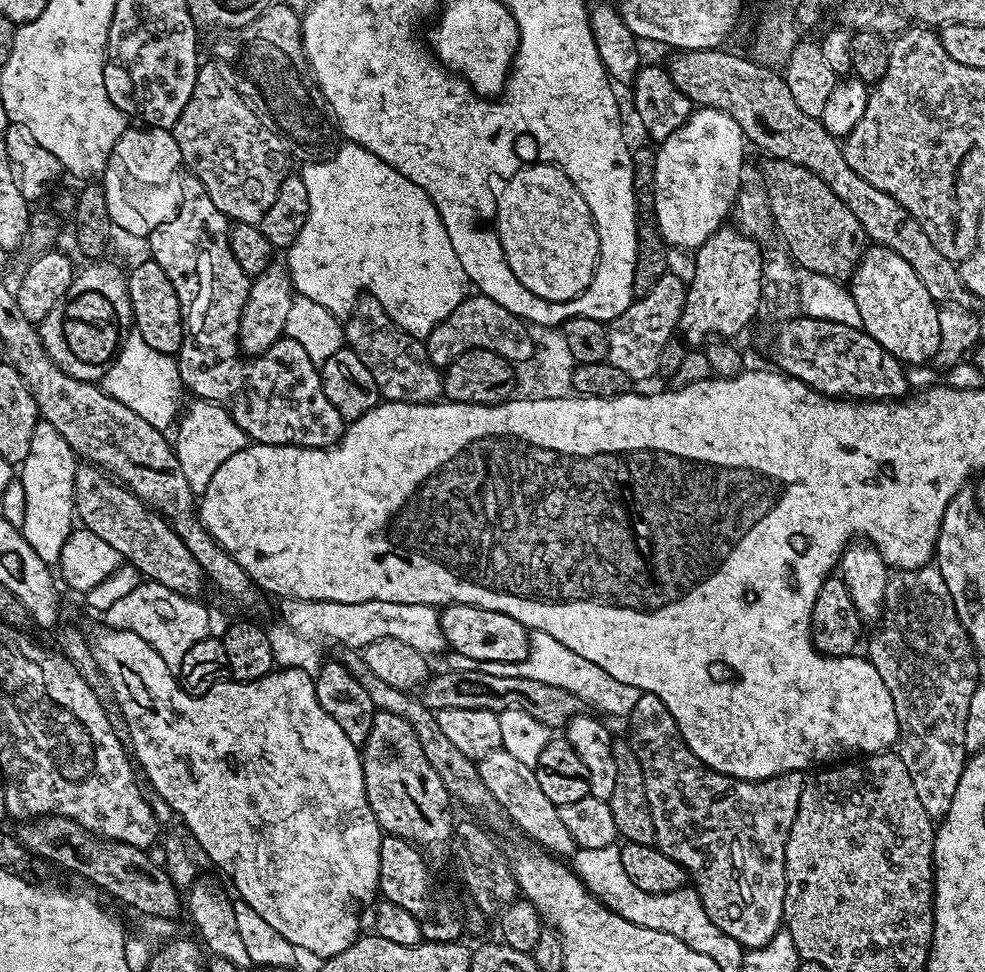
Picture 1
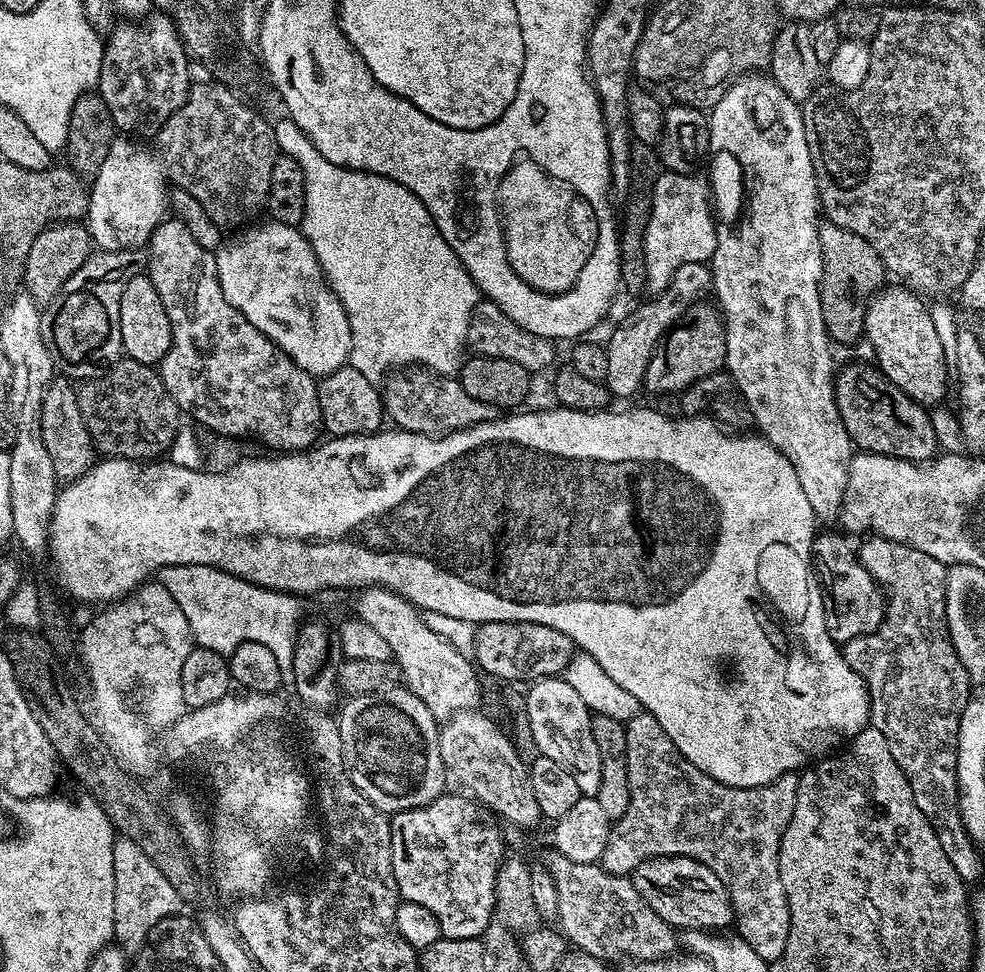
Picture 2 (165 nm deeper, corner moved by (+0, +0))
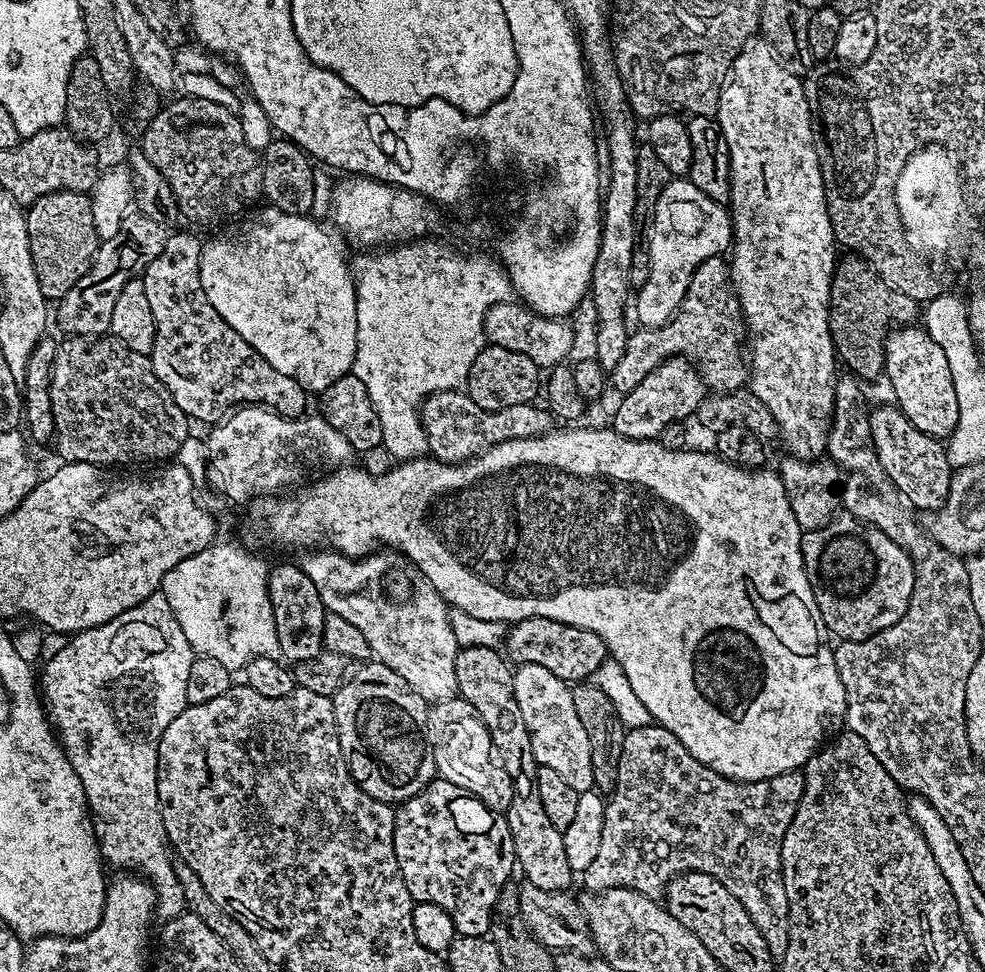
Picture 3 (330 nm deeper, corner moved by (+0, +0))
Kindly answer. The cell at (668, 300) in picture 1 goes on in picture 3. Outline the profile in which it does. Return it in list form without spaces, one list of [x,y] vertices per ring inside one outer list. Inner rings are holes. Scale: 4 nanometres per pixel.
[[[711,256],[706,258],[706,262],[702,262],[688,276],[688,289],[684,294],[684,300],[680,303],[680,310],[672,317],[668,323],[663,324],[660,328],[650,328],[647,330],[636,330],[629,335],[628,341],[624,346],[624,352],[618,358],[618,362],[610,369],[610,384],[617,388],[617,393],[623,394],[634,390],[634,386],[638,386],[638,382],[642,382],[642,378],[646,378],[646,374],[650,374],[650,370],[654,370],[654,366],[658,366],[669,356],[678,356],[683,354],[693,364],[697,365],[701,373],[713,372],[712,377],[707,377],[706,384],[713,393],[739,393],[743,384],[746,384],[746,368],[740,365],[740,360],[736,357],[736,336],[732,332],[724,332],[724,320],[720,316],[716,316],[720,312],[720,295],[726,292],[728,284],[728,265],[720,256]]]

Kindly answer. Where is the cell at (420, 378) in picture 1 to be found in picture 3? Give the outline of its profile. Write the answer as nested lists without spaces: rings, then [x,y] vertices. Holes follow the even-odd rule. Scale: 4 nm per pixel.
[[[467,391],[436,392],[420,406],[420,424],[426,434],[428,452],[444,464],[463,464],[480,452],[507,440],[542,436],[554,428],[554,417],[535,403],[510,406],[506,410],[487,412],[469,398]]]

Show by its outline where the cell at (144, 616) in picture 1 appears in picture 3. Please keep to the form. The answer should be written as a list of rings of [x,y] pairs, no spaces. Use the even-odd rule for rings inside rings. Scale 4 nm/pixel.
[[[157,590],[154,594],[150,594],[150,598],[146,598],[142,602],[138,602],[138,606],[134,606],[130,610],[126,610],[122,614],[118,614],[118,618],[110,618],[110,622],[99,624],[93,628],[87,628],[84,632],[77,632],[66,642],[58,654],[54,658],[50,658],[43,665],[44,680],[42,676],[42,696],[46,701],[47,711],[50,713],[51,719],[54,721],[57,729],[65,728],[72,736],[81,736],[84,744],[88,747],[88,756],[84,752],[76,752],[80,748],[80,744],[76,740],[72,740],[66,744],[68,751],[68,760],[74,766],[74,770],[78,774],[78,778],[84,787],[84,794],[88,798],[88,811],[94,821],[96,829],[96,838],[100,842],[101,857],[109,865],[113,864],[116,868],[137,868],[139,875],[152,885],[153,891],[156,892],[156,910],[155,915],[161,921],[173,920],[176,916],[181,916],[186,910],[184,903],[184,895],[182,894],[182,886],[178,882],[178,874],[173,857],[170,855],[169,845],[166,843],[163,827],[160,823],[160,803],[158,802],[158,790],[156,789],[156,771],[158,770],[158,746],[162,734],[166,730],[166,726],[170,726],[170,722],[174,722],[174,718],[178,718],[178,714],[182,714],[182,710],[188,707],[188,699],[186,698],[186,682],[190,675],[190,666],[194,659],[194,653],[190,642],[186,642],[186,634],[182,634],[182,626],[178,626],[178,618],[176,612],[170,610],[170,602],[166,602],[164,593]]]

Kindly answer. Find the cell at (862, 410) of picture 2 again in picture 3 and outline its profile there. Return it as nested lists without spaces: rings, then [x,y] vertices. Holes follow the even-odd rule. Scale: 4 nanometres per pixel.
[[[891,403],[888,404],[880,404],[876,409],[873,407],[868,413],[870,438],[874,450],[878,454],[878,462],[885,474],[888,475],[888,483],[893,489],[897,488],[914,507],[921,508],[925,514],[931,514],[944,505],[944,499],[946,499],[950,490],[954,469],[948,463],[947,447],[937,437],[922,434],[922,430],[918,430],[918,426],[914,426],[914,422],[910,422],[906,418],[906,414],[902,414],[900,408]]]

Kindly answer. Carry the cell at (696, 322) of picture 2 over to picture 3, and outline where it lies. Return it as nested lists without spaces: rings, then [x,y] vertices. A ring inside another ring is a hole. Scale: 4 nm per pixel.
[[[683,355],[669,356],[654,366],[654,370],[650,370],[650,374],[646,374],[646,378],[634,386],[634,390],[619,397],[620,405],[612,416],[610,427],[619,436],[631,440],[655,440],[670,422],[687,421],[705,395],[706,384],[697,365]]]

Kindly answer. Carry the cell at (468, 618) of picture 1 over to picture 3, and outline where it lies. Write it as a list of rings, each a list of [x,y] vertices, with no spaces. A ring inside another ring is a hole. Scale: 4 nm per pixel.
[[[537,616],[529,620],[515,621],[507,629],[502,648],[513,665],[542,666],[543,669],[550,670],[550,674],[569,682],[587,681],[594,674],[594,670],[604,664],[608,656],[606,645],[590,630]]]

